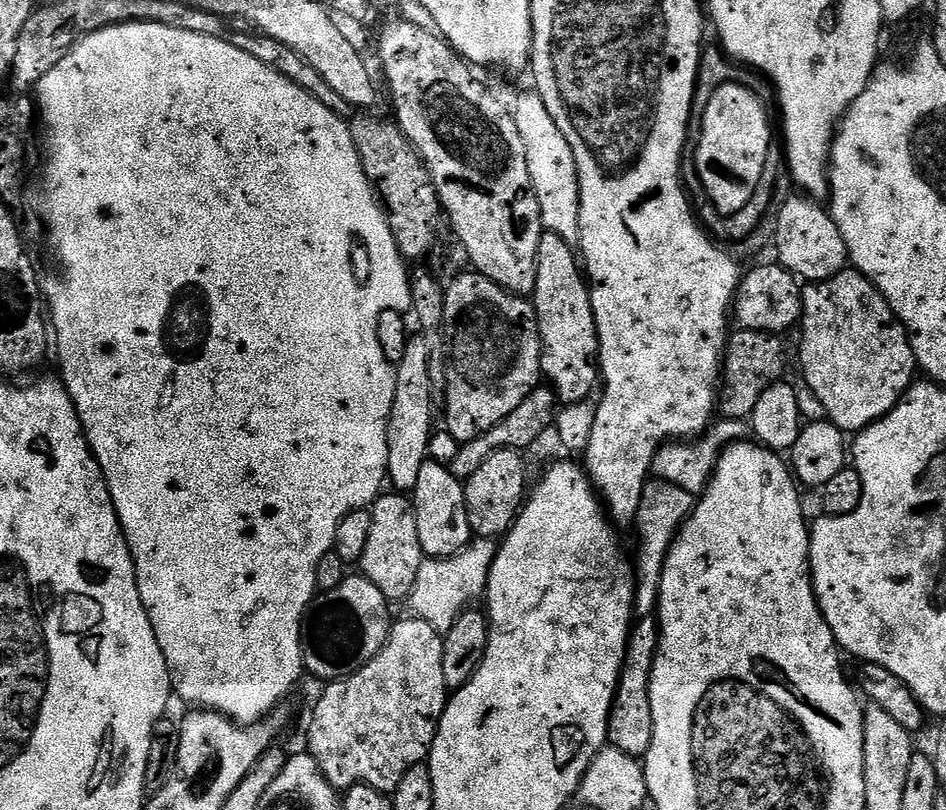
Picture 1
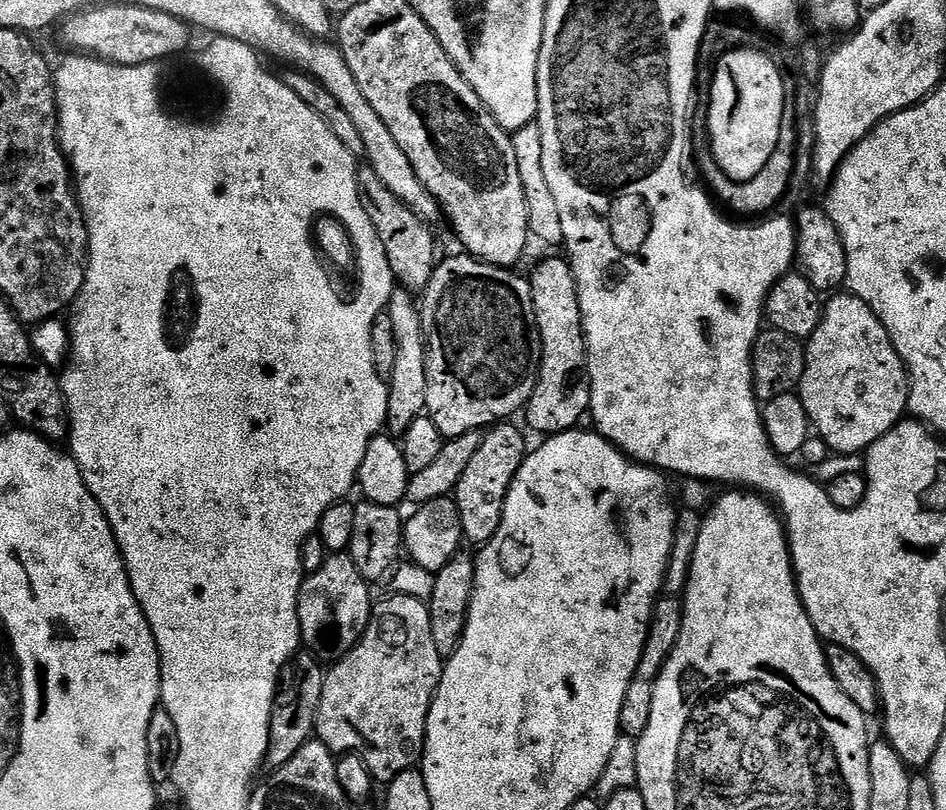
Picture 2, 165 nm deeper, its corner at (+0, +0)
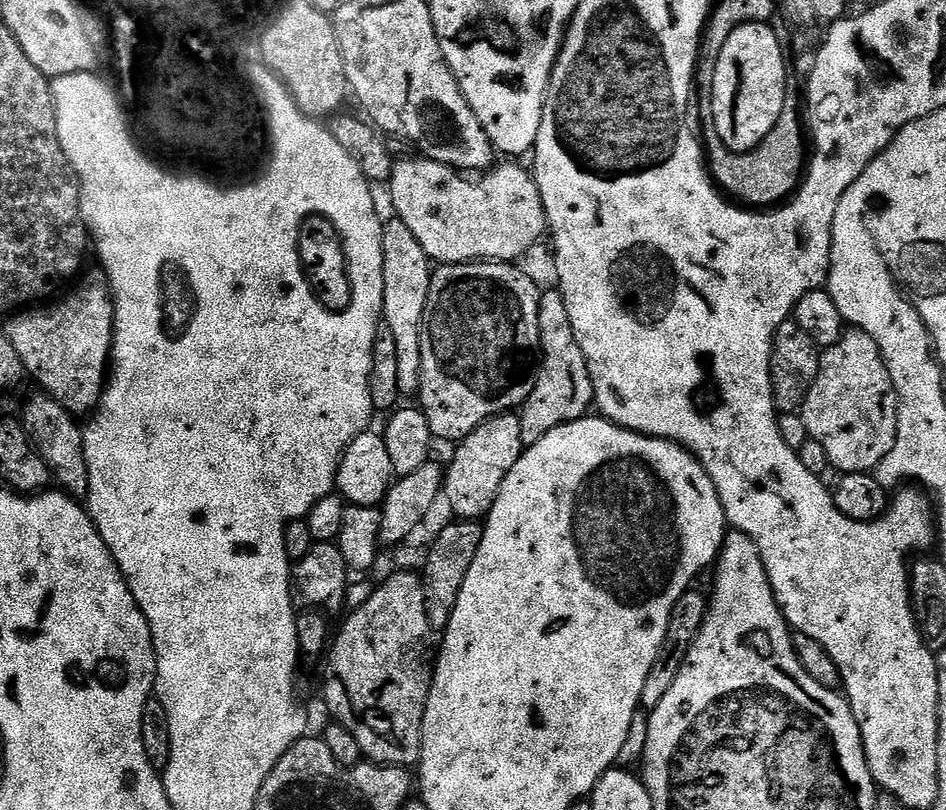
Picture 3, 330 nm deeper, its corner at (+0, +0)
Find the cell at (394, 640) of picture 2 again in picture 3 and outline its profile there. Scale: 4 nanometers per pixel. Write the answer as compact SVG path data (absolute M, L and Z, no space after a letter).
M396 572L389 580L382 581L369 594L368 601L349 614L340 633L337 636L335 633L326 652L324 700L332 711L331 719L354 734L365 761L405 770L411 769L411 764L419 765L422 722L434 671L433 657L428 657L428 636L432 635L426 618L424 586L421 577L412 572Z

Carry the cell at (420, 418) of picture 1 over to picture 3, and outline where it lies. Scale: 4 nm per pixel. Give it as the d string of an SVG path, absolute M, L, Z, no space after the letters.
M392 218L384 224L384 237L382 238L382 250L384 251L384 261L382 262L382 278L384 279L384 315L382 322L390 330L390 334L394 334L394 343L398 345L398 390L401 397L415 397L420 391L420 371L422 370L422 334L421 328L424 326L424 311L426 310L426 298L430 294L430 282L432 281L433 265L428 259L426 250L422 250L422 246L418 246L418 238L414 238L414 234L410 234L410 226L403 224L399 218Z

